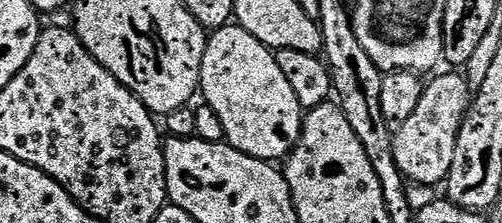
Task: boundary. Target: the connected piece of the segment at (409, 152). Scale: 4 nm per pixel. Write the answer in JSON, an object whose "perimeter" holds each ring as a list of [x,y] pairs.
{"perimeter":[[[437,73],[437,78],[425,85],[418,108],[414,108],[410,120],[395,127],[392,136],[394,164],[398,164],[400,175],[405,180],[417,186],[439,187],[439,182],[441,185],[448,177],[450,164],[454,164],[460,125],[464,123],[470,105],[470,87],[463,73],[448,73],[452,74]]]}

